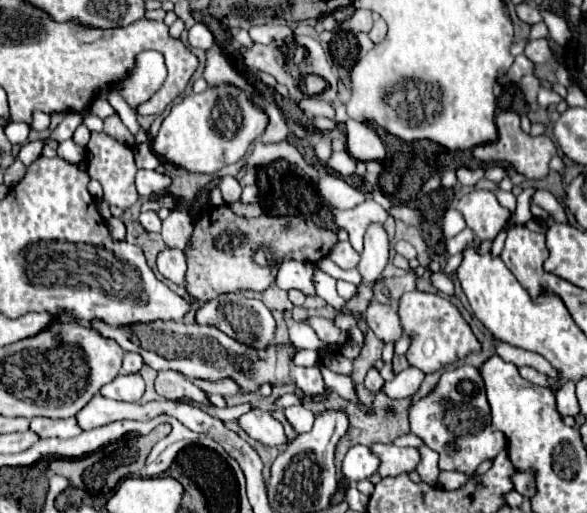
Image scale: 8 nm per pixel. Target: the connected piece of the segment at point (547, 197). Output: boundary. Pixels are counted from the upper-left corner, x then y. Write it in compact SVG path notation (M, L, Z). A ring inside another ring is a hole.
M537 190L531 200L533 200L537 206L541 206L543 210L555 214L555 220L557 220L557 222L567 222L567 216L565 216L565 210L563 210L561 202L559 202L551 192L547 192L547 190Z

